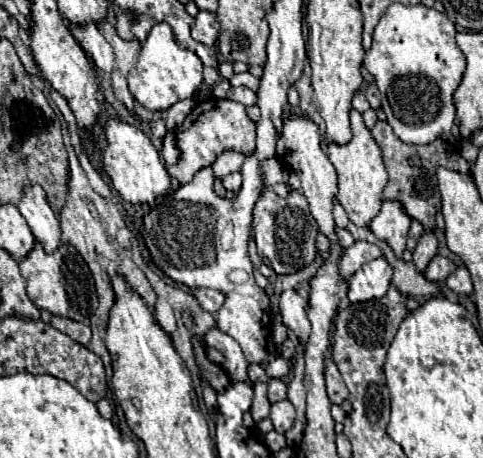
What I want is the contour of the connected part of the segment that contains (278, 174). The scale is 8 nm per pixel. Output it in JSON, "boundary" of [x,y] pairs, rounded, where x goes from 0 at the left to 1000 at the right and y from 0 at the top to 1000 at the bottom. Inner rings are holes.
{"boundary":[[[553,347],[540,356],[540,378],[545,378],[545,395],[549,395],[549,408],[561,408],[569,400],[590,400],[594,413],[598,408],[598,378],[594,369],[573,352],[573,347]]]}

